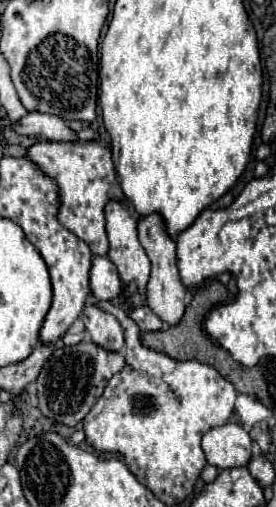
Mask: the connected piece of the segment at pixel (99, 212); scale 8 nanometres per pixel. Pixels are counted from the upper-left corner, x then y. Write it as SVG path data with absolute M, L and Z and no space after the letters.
M38 140L28 148L28 158L36 166L40 166L48 176L58 182L60 188L60 222L70 232L74 232L80 240L84 240L92 254L104 254L100 246L108 246L106 230L104 230L104 206L108 200L124 200L122 188L114 176L112 152L106 144L98 140L90 142L50 142Z

